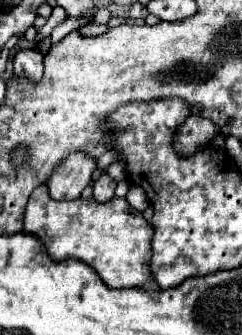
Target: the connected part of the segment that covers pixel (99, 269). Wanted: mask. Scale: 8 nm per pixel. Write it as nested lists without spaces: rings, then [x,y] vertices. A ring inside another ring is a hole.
[[[45,186],[29,196],[25,208],[25,232],[37,236],[53,260],[77,258],[91,266],[109,288],[135,288],[151,280],[147,262],[151,258],[151,224],[141,212],[131,210],[125,198],[97,202],[83,200],[51,200]]]

